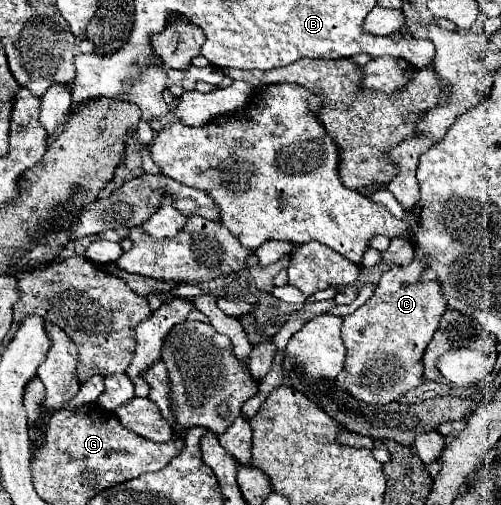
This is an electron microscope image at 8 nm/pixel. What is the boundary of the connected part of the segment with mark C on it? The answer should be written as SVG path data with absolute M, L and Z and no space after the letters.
M417 259L405 267L391 267L383 273L367 303L343 317L345 323L341 331L347 355L335 385L353 393L353 397L367 405L387 405L423 383L421 359L447 309L439 285L435 281L423 283L419 279L423 269L425 265Z

